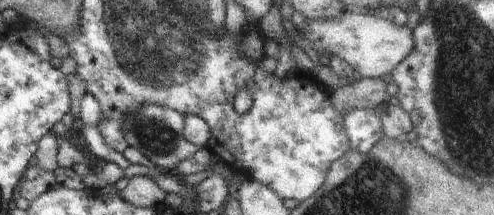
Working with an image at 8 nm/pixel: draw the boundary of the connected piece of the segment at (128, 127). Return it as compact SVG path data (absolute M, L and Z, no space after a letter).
M144 104L122 120L122 136L128 146L135 148L158 168L176 173L176 166L198 151L198 147L184 138L184 115L158 104Z

